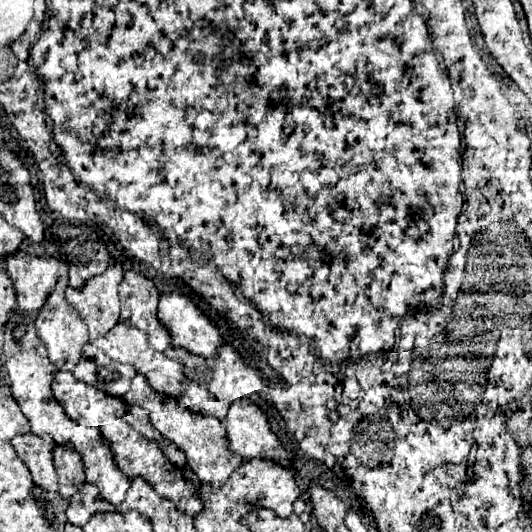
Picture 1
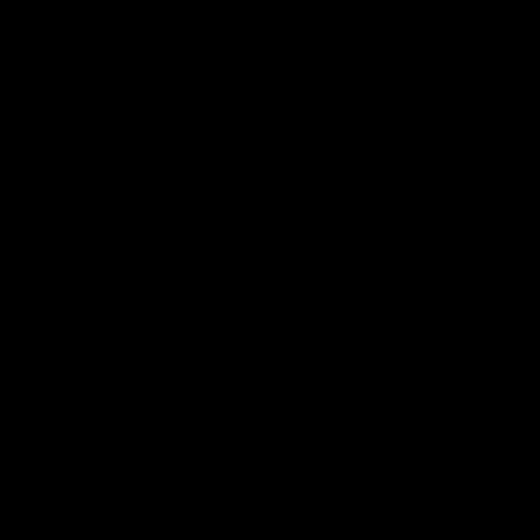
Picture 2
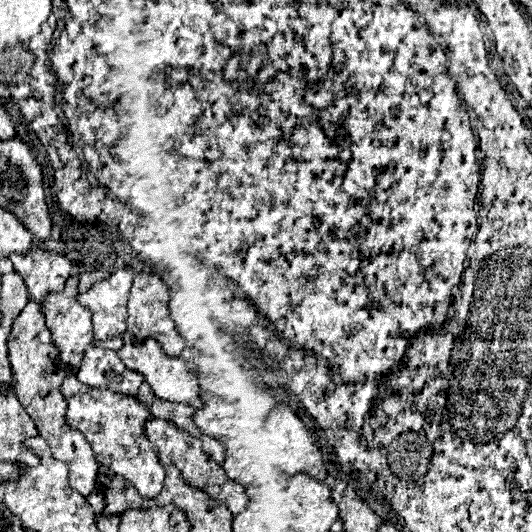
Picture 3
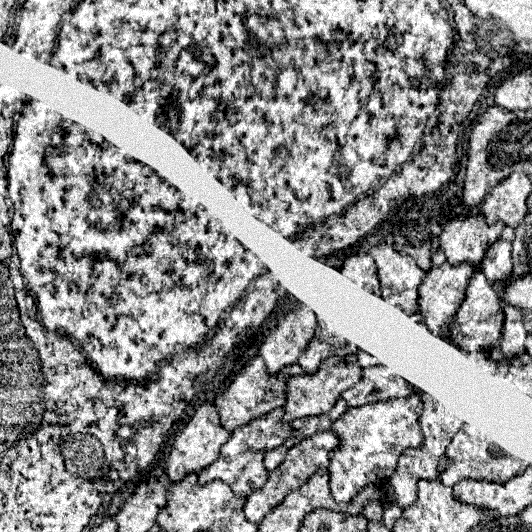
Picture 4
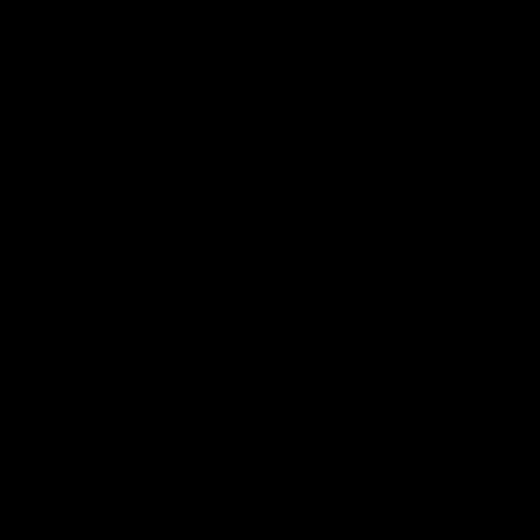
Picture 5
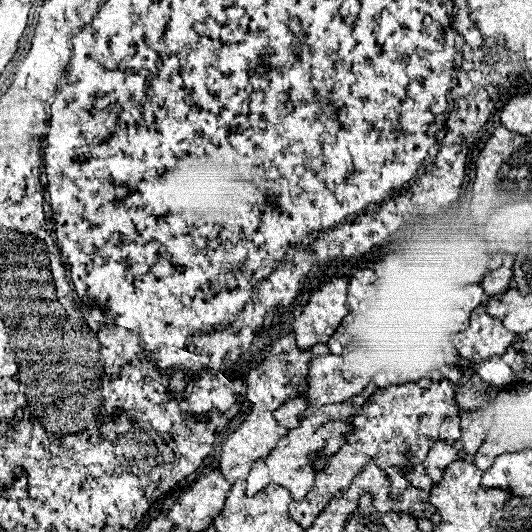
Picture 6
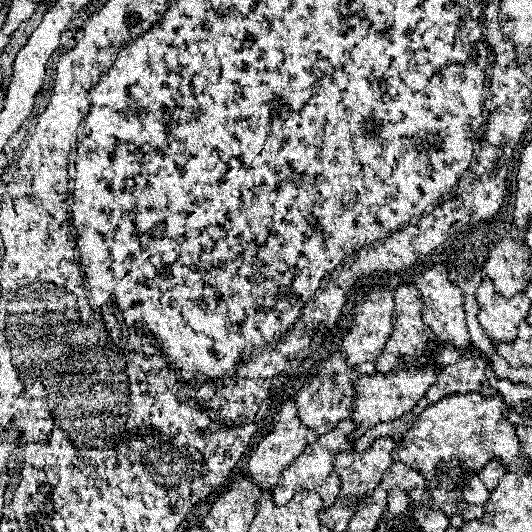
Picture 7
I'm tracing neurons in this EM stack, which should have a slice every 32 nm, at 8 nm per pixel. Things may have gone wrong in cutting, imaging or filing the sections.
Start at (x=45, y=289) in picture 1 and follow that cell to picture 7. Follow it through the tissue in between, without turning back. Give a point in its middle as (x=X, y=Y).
(x=509, y=264)

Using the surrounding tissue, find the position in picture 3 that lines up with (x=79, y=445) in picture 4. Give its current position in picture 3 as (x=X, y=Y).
(x=413, y=443)

